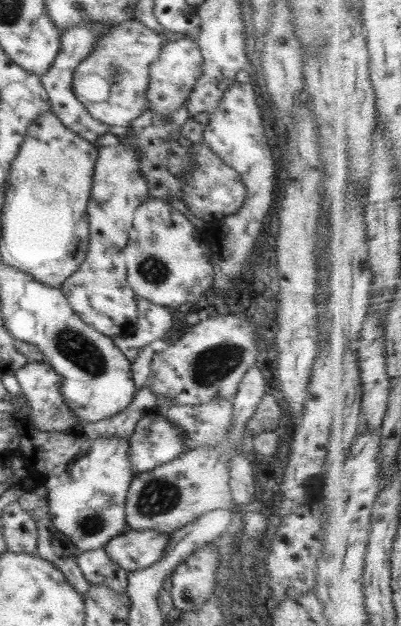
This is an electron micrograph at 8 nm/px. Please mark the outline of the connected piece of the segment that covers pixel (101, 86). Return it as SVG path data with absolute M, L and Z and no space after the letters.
M127 20L114 24L105 30L96 41L94 50L79 63L72 81L75 97L97 121L114 128L116 125L130 127L131 121L148 106L146 91L150 82L151 63L159 57L165 38L155 33L150 27L137 20Z

